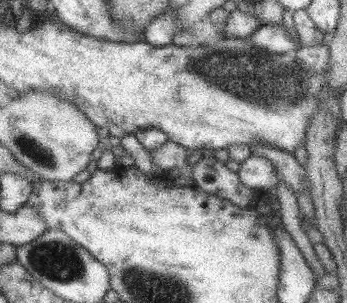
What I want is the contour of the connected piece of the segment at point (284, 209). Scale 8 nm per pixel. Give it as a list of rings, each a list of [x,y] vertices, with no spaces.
[[[278,182],[276,187],[277,200],[279,200],[279,218],[282,222],[282,227],[287,231],[295,246],[306,260],[307,266],[313,271],[313,274],[320,278],[325,273],[325,268],[319,258],[313,251],[313,245],[305,234],[301,222],[303,219],[299,216],[297,209],[296,195],[291,192],[284,184]]]

